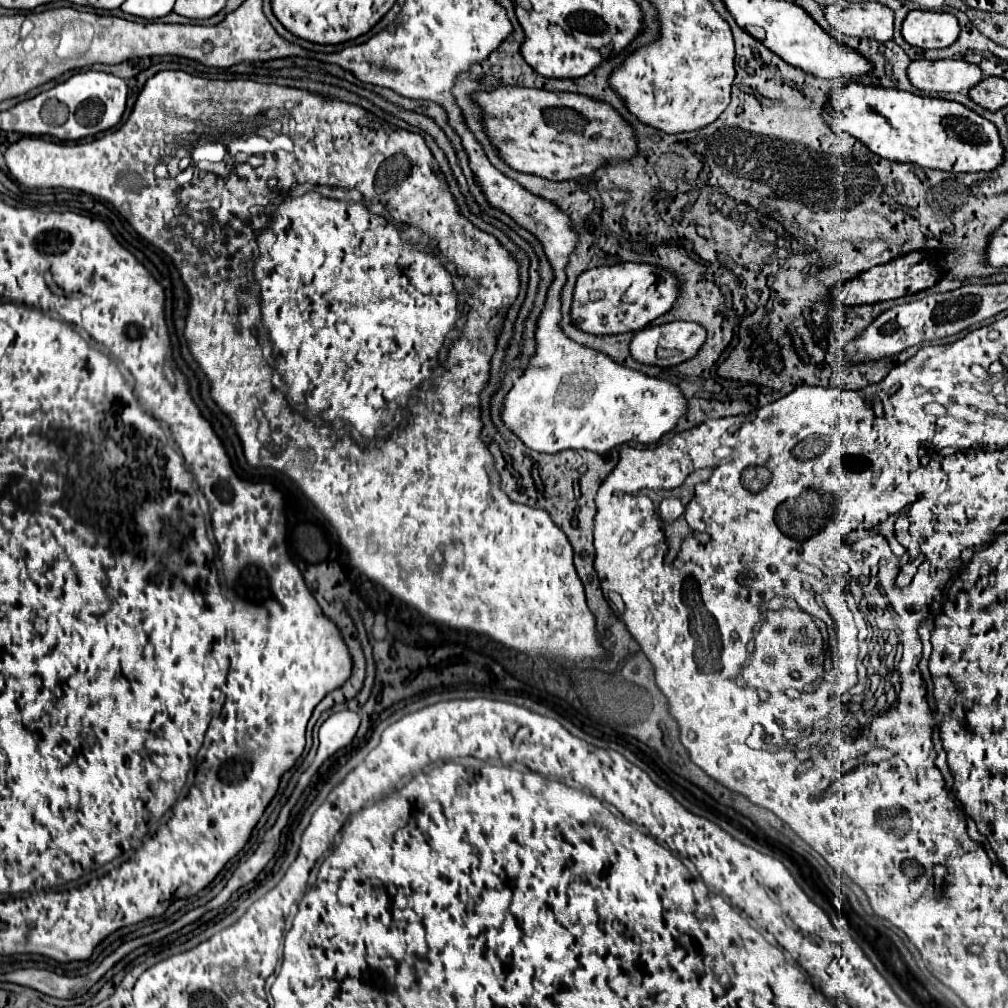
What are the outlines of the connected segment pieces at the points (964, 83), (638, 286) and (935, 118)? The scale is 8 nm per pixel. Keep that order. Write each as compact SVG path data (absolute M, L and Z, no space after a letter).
M915 60L907 68L911 84L923 92L969 92L981 80L981 68L965 60Z
M623 262L583 272L577 278L573 294L571 318L575 326L589 334L625 334L643 330L655 318L669 312L677 302L677 296L681 296L681 276L665 270L663 278L659 274L655 264L645 262Z
M849 84L833 90L833 112L823 112L823 118L835 132L847 132L853 138L861 140L871 152L879 154L885 160L917 164L921 168L947 170L947 172L993 172L1005 160L1005 148L999 138L999 130L993 122L975 114L959 102L947 102L941 98L923 98L903 90L873 88L863 84Z

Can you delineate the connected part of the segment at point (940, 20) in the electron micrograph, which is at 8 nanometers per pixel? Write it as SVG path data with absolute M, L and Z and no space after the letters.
M911 10L903 22L903 38L917 48L947 48L959 38L959 22L949 12Z

